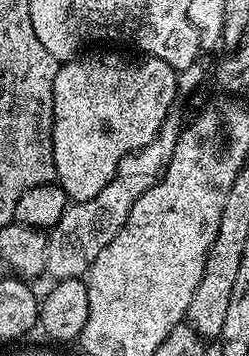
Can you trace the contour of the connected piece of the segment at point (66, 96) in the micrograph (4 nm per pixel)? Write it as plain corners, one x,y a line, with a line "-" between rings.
90,53
87,57
82,56
75,56
73,59
59,64
56,83
54,84
54,125
50,129
52,155
54,156
54,166
56,167
56,181
57,184
61,185
62,190
71,202
92,199
92,195
100,195
100,191
104,191
104,187
108,187
108,183
116,175
116,167
123,155
133,153
136,149
143,149
157,135
167,114
174,107
174,97
176,98
179,94
177,72
171,65
164,63
164,59
156,59
145,55
125,57
122,53

